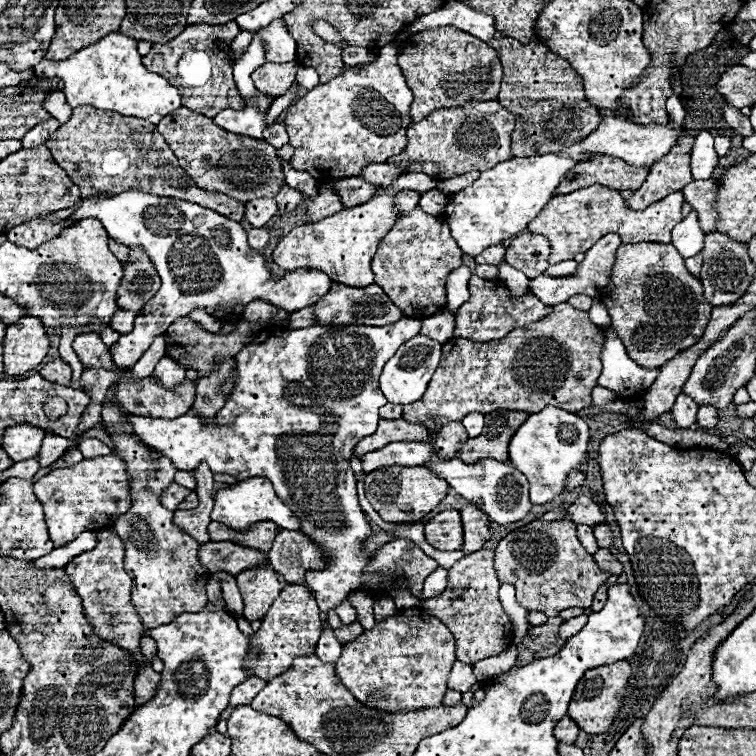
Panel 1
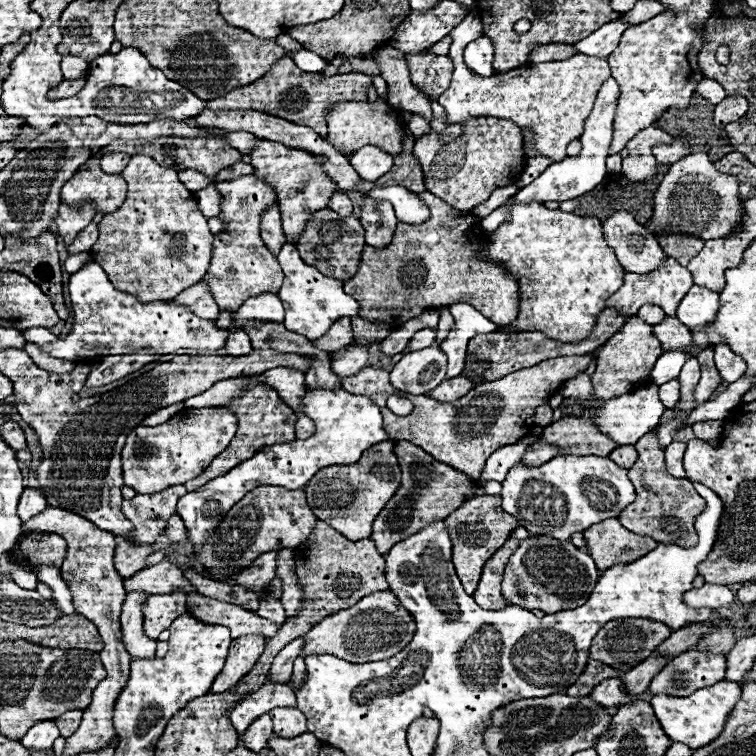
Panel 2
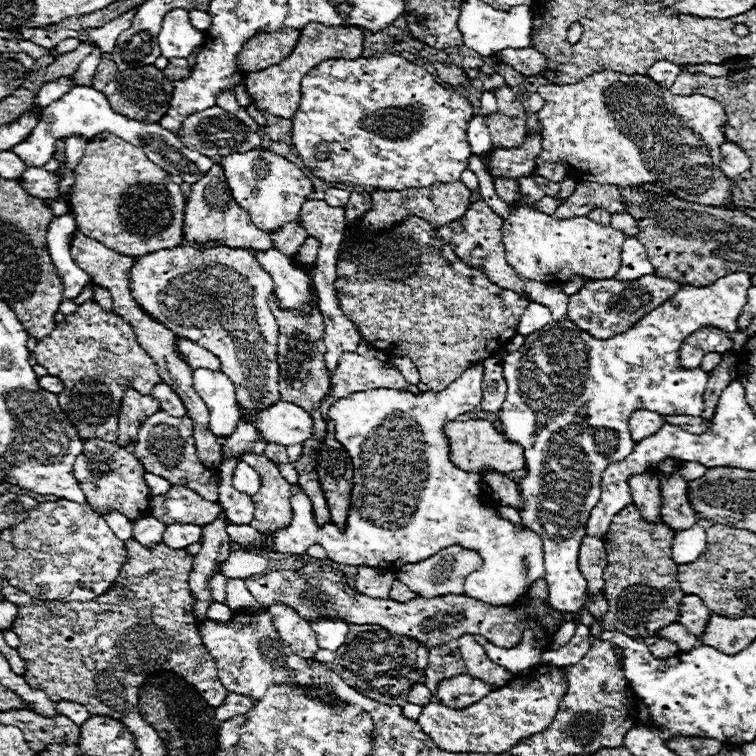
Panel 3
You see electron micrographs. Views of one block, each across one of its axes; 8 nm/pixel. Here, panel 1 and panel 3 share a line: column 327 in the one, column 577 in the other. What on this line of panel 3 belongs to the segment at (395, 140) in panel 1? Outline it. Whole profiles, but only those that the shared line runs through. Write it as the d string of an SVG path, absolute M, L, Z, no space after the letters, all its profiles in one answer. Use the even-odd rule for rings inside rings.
M600 72L592 74L576 84L564 84L564 86L540 86L538 94L544 98L544 108L538 112L538 126L542 134L542 152L540 152L540 162L560 162L566 166L566 172L570 178L584 180L584 182L598 182L598 184L616 184L616 186L632 186L632 184L660 184L664 190L672 192L676 198L684 198L688 202L696 204L708 204L708 206L726 206L732 198L732 182L724 176L720 170L720 142L724 142L724 134L720 126L724 124L724 108L716 104L712 98L702 96L702 94L692 94L692 96L674 96L670 94L668 88L658 86L646 76L640 74L614 74L614 72Z

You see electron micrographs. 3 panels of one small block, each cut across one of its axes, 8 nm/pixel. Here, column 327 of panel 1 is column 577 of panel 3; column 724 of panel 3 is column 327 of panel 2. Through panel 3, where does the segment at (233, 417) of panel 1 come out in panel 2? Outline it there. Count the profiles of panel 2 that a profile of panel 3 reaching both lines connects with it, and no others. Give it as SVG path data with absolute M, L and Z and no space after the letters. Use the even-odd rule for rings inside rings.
M284 244L278 260L280 260L280 266L284 270L284 284L278 292L278 296L280 296L280 300L284 304L284 310L286 310L284 326L288 330L304 334L306 338L313 341L318 340L320 336L324 336L330 330L332 322L336 322L336 318L358 316L360 306L352 296L344 294L342 282L336 280L336 278L324 276L314 266L308 266L300 258L300 254L296 250L296 244Z

